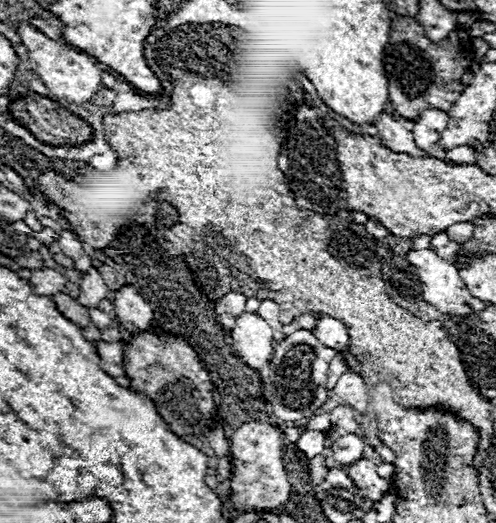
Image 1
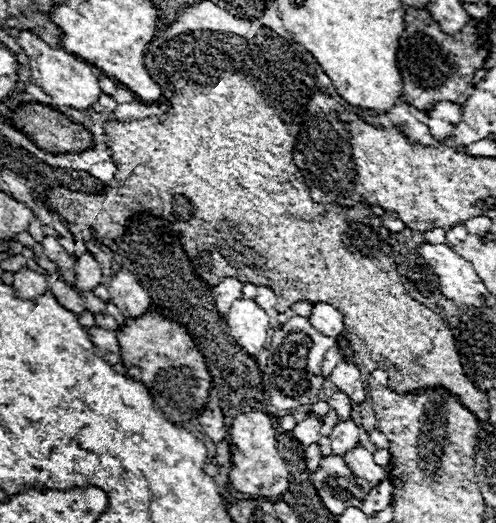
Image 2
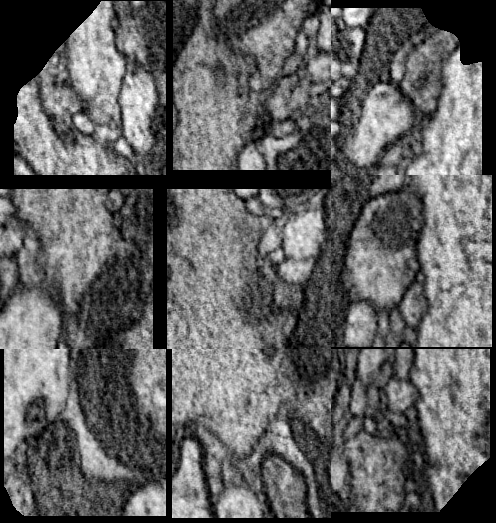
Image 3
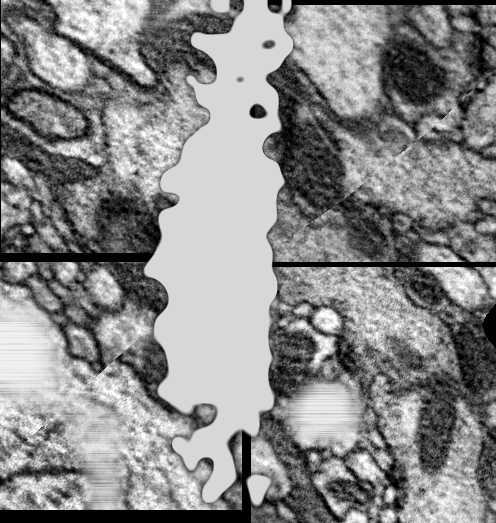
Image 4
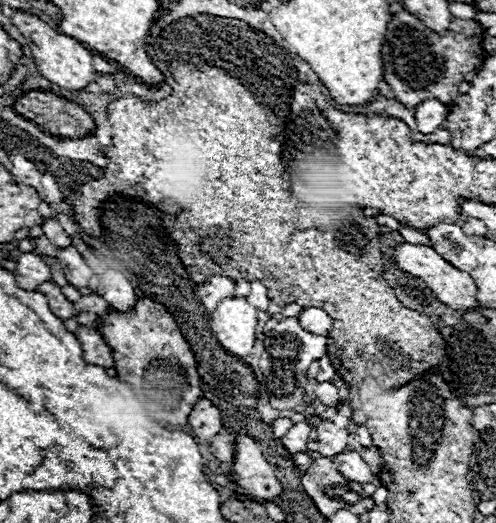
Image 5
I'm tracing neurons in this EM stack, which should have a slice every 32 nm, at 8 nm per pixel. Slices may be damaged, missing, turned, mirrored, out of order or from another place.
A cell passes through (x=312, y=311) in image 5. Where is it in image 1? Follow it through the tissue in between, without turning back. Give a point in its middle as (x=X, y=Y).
(x=329, y=330)

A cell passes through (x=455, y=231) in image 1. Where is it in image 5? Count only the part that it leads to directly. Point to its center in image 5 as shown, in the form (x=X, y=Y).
(x=475, y=227)

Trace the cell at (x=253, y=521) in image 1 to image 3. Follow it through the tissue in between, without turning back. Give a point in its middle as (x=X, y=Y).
(x=421, y=84)

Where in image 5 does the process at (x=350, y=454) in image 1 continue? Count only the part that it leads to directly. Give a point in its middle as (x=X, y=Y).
(x=332, y=435)

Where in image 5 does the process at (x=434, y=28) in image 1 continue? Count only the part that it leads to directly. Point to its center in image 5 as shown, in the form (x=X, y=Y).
(x=433, y=10)

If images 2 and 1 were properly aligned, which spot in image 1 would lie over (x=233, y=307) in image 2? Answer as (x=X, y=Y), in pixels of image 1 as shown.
(x=236, y=318)

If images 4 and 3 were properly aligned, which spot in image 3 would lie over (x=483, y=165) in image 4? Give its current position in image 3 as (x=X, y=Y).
(x=40, y=169)

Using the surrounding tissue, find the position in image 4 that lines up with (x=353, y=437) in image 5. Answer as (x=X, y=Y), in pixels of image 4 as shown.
(x=363, y=435)

